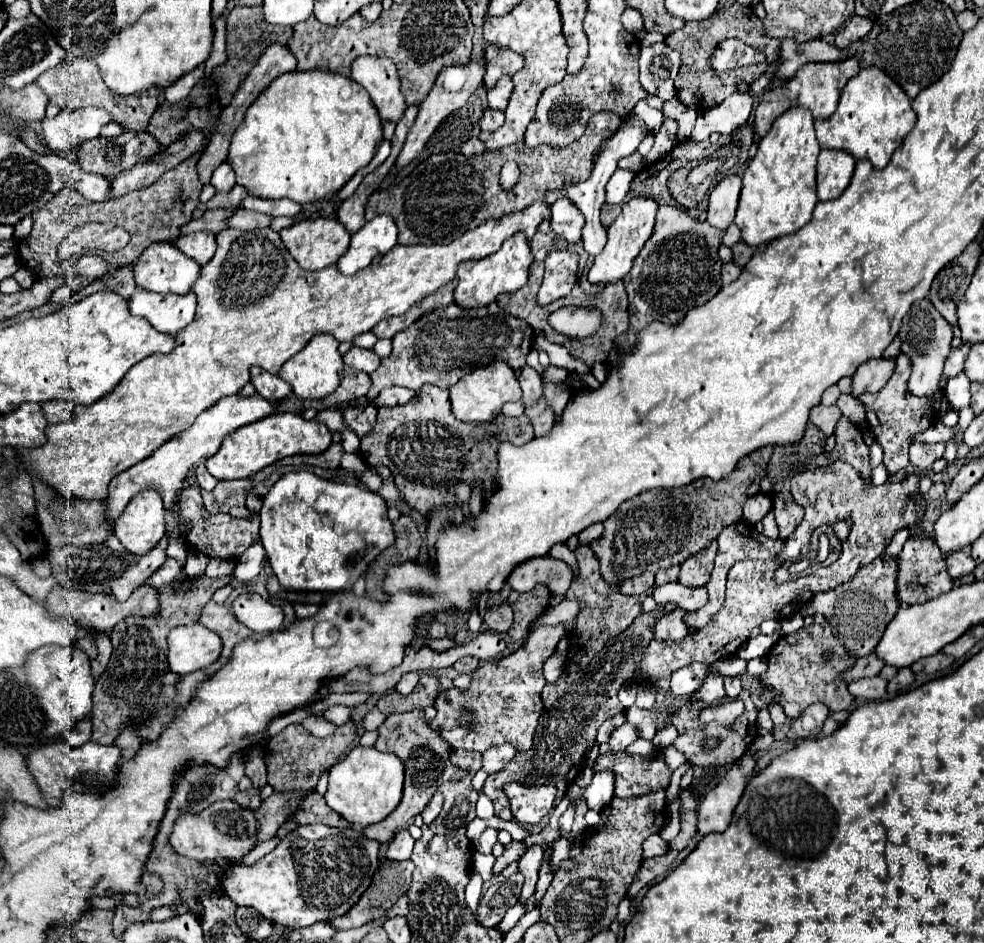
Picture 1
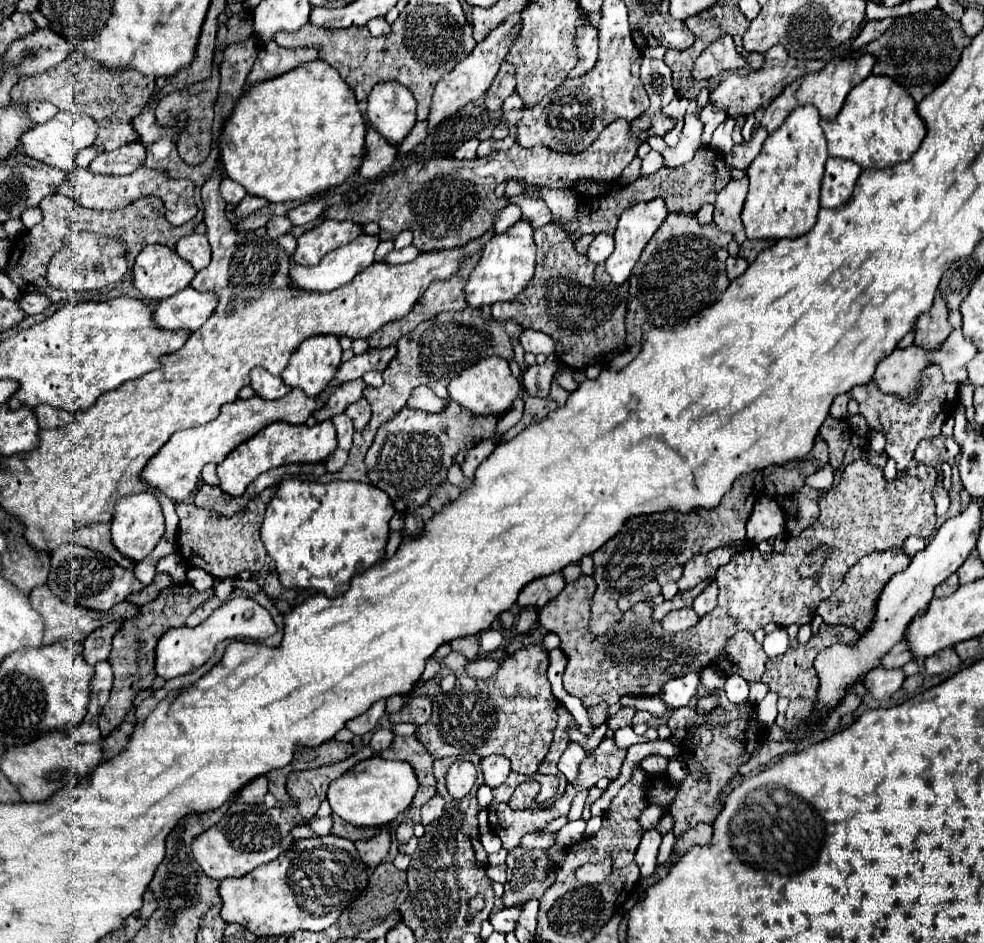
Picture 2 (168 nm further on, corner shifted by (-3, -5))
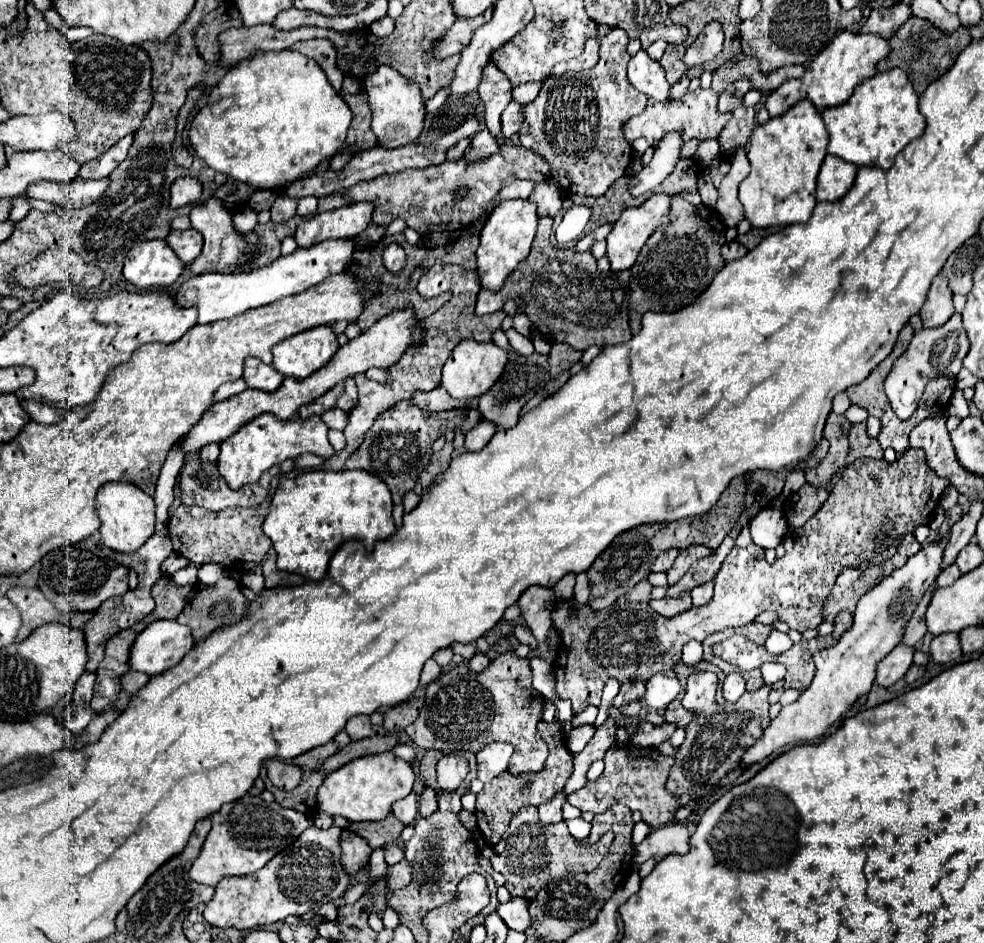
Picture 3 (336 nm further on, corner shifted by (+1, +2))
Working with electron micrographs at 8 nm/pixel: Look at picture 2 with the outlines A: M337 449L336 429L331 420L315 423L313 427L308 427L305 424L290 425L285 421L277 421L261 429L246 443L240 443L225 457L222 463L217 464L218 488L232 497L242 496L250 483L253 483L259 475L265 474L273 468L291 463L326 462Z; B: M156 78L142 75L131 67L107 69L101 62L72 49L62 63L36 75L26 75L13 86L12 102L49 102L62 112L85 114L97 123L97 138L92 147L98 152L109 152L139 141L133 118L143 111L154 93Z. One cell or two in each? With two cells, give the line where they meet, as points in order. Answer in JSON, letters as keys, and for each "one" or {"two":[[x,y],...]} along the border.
{"A":"one","B":"one"}

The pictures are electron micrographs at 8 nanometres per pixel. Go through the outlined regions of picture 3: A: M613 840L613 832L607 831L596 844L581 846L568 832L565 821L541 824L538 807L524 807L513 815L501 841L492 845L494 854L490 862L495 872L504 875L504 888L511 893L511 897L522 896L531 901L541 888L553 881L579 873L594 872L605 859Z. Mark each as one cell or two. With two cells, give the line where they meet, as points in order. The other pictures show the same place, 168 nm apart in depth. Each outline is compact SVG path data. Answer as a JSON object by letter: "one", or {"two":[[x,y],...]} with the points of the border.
{"A":"one"}

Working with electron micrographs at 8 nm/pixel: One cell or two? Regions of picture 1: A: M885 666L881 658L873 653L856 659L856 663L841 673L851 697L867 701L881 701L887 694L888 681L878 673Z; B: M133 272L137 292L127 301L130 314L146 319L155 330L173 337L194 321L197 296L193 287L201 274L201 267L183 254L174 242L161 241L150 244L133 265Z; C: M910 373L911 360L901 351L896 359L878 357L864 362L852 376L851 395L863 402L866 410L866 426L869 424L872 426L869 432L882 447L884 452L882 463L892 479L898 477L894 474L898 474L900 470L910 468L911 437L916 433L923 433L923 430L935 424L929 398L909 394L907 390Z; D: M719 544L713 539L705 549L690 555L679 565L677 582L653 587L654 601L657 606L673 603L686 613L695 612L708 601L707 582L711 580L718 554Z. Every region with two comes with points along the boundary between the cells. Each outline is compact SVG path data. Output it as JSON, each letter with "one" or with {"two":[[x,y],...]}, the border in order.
{"A":{"two":[[878,676],[859,677],[846,684]]},"B":{"two":[[137,289],[141,288],[159,293],[188,293],[192,291]]},"C":{"two":[[895,359],[894,369],[885,383],[877,391],[864,393],[860,398]]},"D":{"two":[[677,581],[689,586],[705,586]]}}

